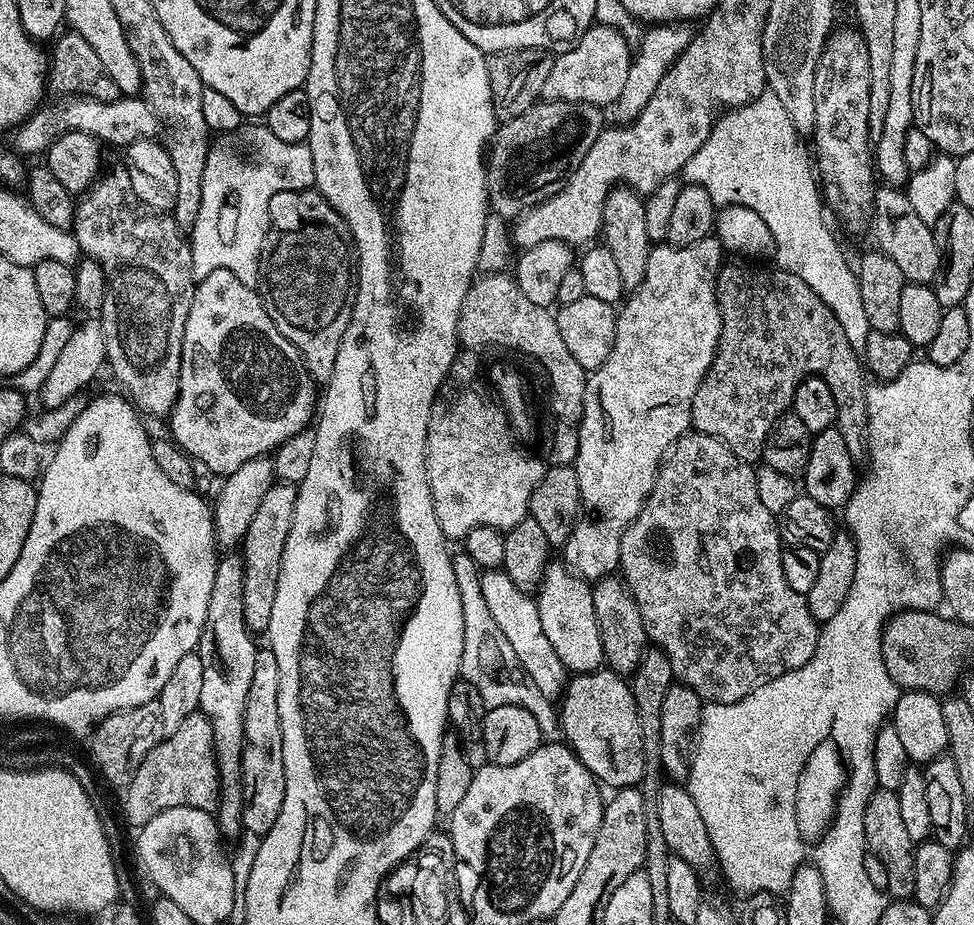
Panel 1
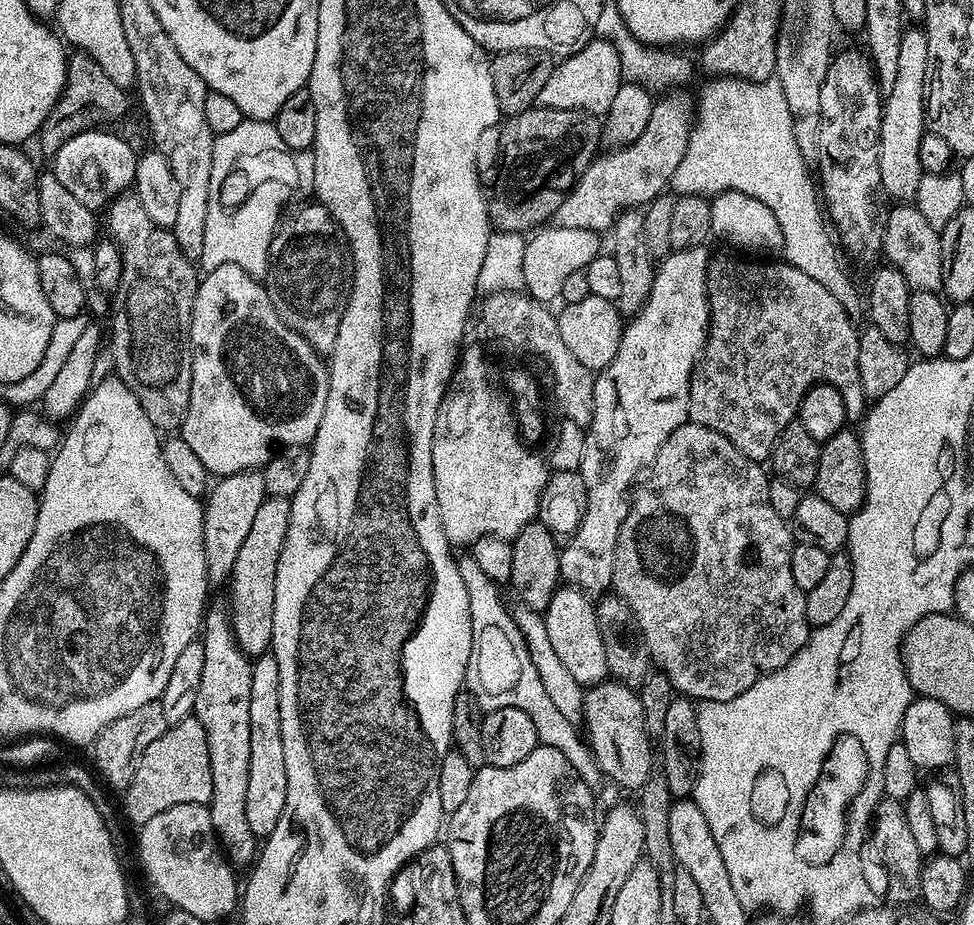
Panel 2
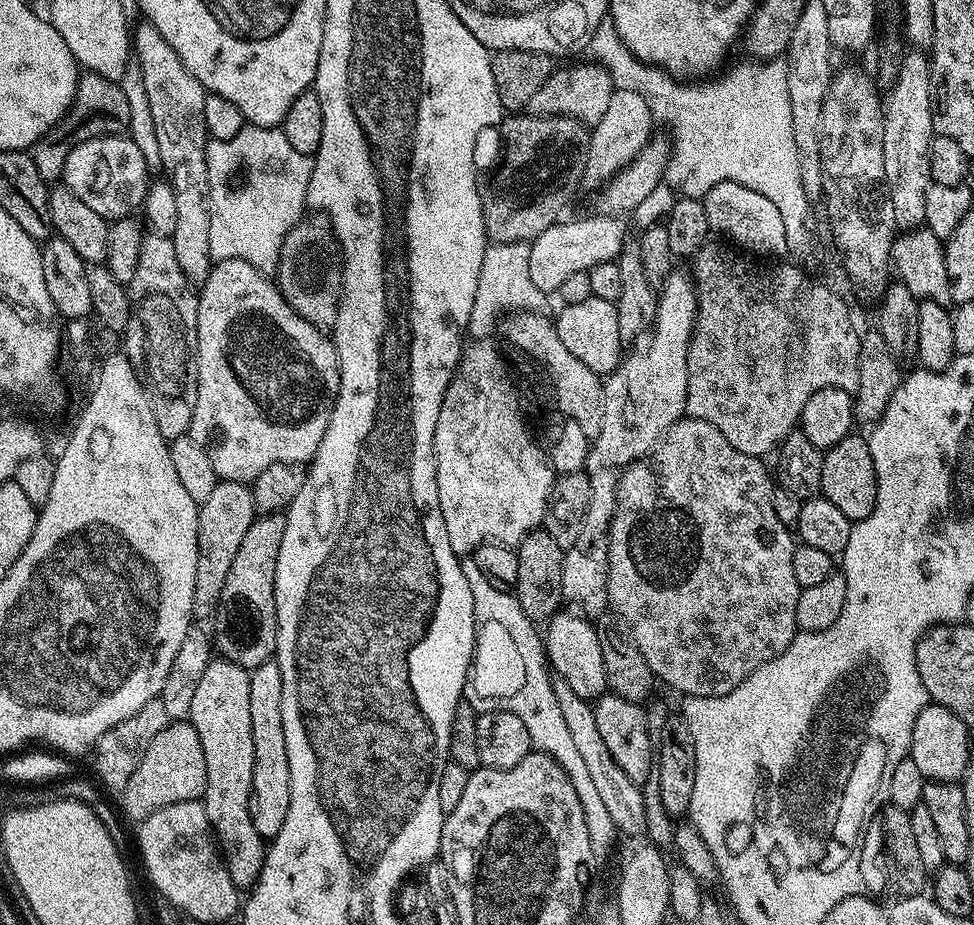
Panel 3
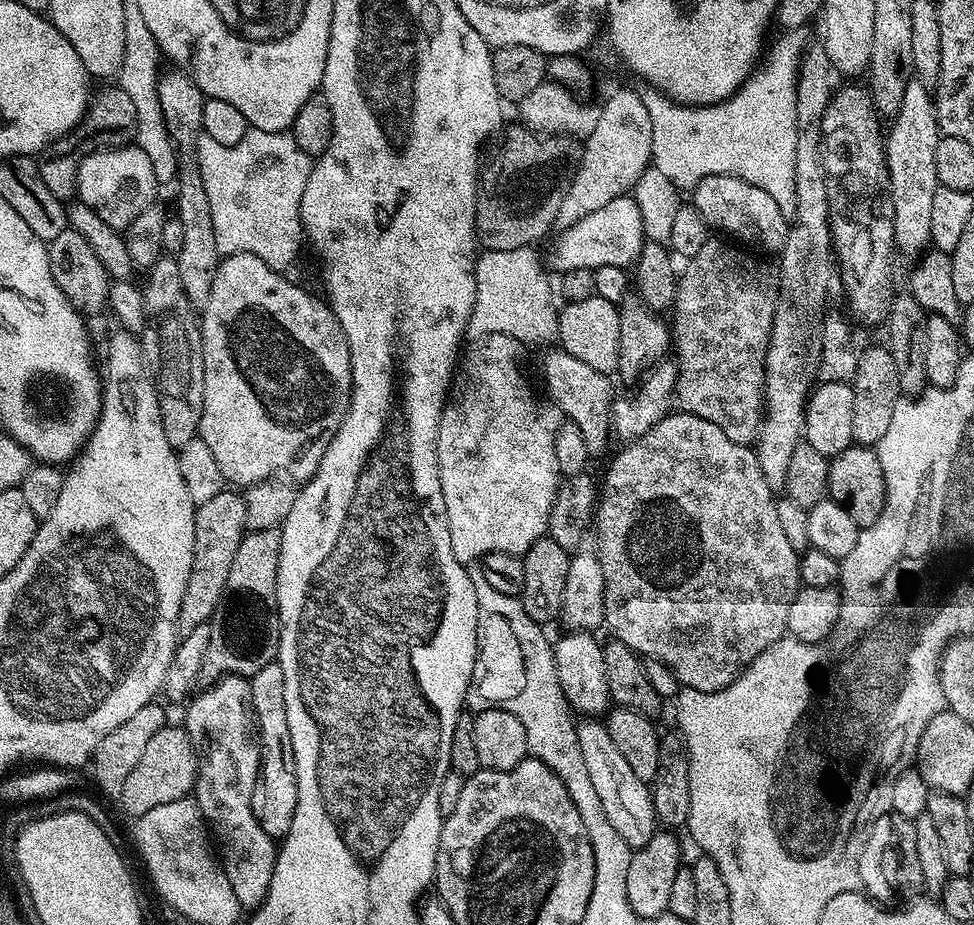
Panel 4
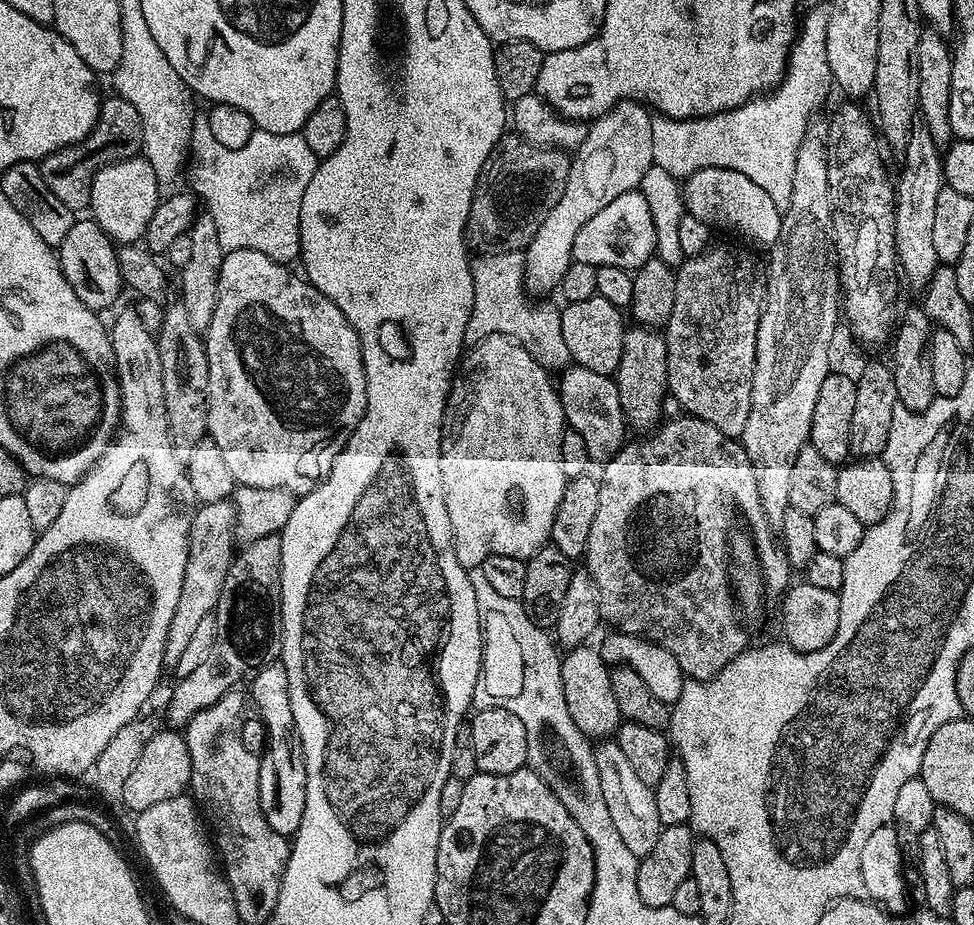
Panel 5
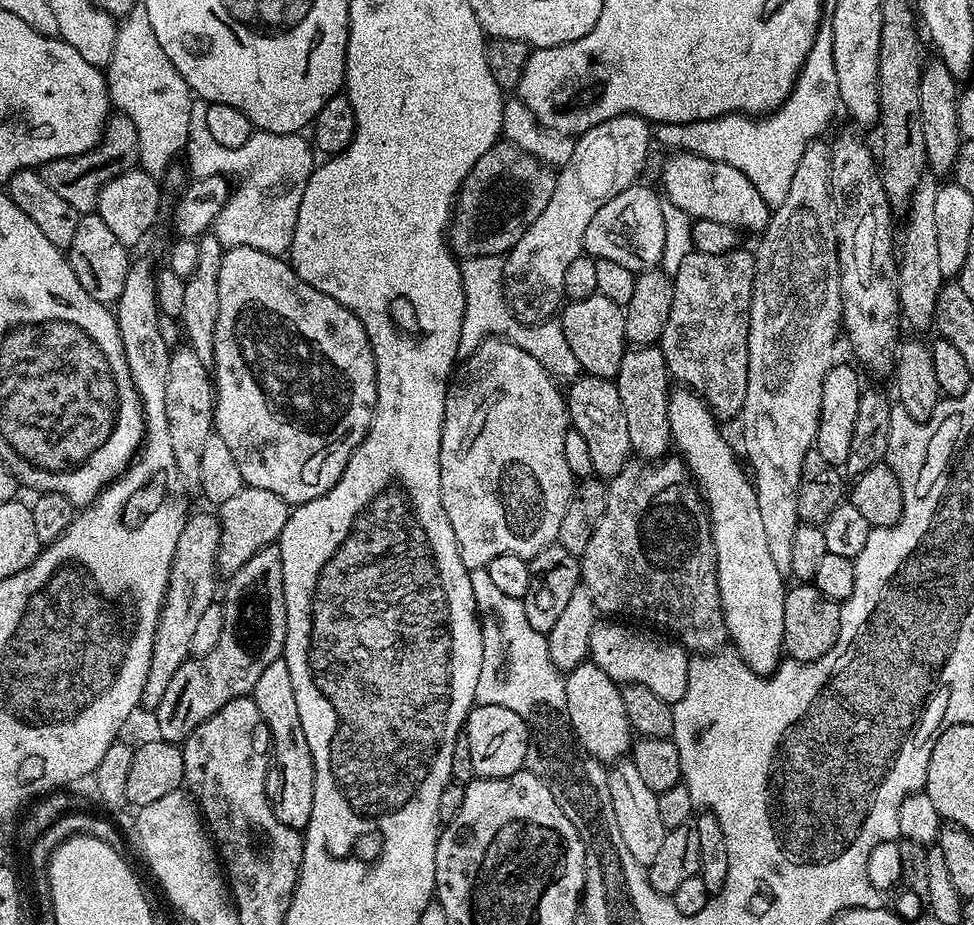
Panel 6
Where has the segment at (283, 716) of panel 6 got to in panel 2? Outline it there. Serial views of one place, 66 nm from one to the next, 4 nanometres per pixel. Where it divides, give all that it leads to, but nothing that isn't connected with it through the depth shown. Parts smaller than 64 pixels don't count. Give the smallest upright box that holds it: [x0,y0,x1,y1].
[246,650,286,838]

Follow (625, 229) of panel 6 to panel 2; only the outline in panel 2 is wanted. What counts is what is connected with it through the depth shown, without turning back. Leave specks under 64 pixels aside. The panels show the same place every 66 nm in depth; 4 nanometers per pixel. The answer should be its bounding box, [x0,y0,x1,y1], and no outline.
[522,226,601,301]

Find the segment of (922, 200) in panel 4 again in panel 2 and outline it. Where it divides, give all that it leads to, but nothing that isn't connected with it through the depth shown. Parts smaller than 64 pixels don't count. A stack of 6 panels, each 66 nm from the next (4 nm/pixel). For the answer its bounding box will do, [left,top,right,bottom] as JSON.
[878,27,926,202]

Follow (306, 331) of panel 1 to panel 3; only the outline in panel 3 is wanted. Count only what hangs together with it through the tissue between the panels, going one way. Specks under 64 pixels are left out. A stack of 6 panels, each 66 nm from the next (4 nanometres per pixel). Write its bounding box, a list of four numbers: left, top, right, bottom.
[274,214,342,330]

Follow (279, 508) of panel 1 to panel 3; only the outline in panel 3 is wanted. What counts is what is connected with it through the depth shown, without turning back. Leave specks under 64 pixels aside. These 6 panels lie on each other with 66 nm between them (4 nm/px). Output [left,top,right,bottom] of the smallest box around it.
[214,511,286,669]

